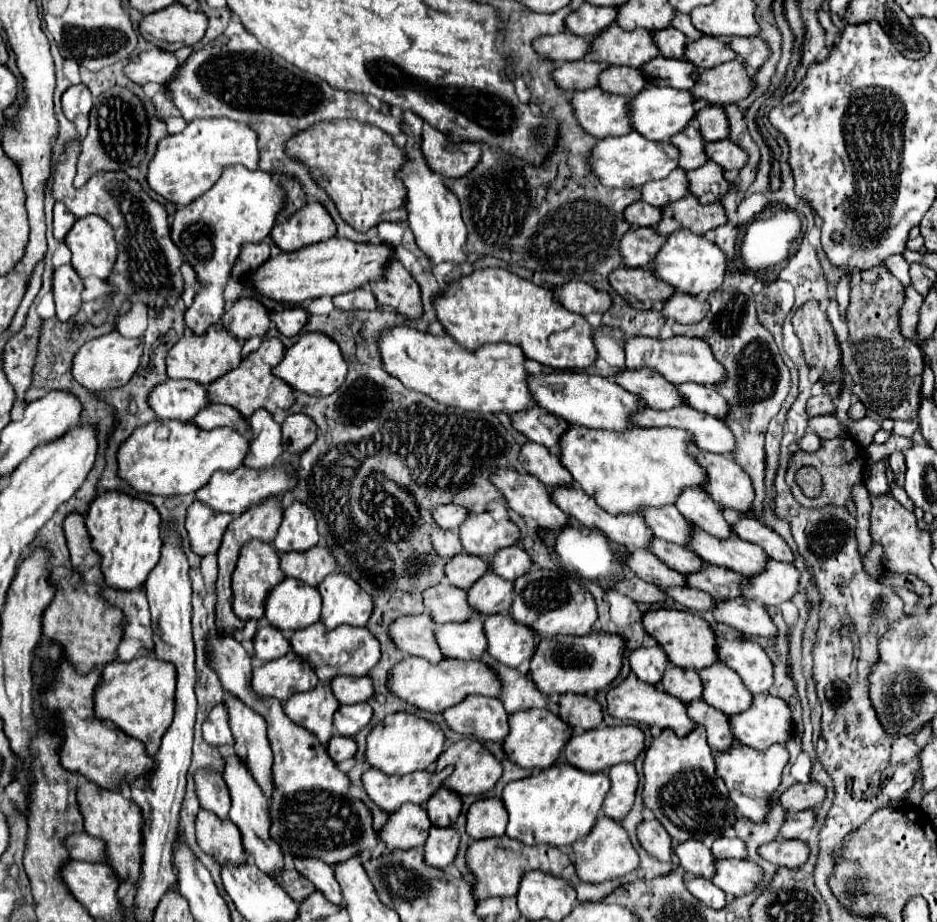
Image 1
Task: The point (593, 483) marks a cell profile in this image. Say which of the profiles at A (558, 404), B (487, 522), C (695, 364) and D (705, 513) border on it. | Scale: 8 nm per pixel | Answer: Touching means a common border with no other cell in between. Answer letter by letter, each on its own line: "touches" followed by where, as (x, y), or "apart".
A: touches (600, 428)
B: apart
C: apart
D: touches (683, 490)

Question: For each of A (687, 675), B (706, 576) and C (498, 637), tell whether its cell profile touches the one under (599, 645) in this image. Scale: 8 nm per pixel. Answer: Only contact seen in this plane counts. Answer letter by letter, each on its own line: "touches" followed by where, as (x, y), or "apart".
A: apart
B: apart
C: touches (534, 650)

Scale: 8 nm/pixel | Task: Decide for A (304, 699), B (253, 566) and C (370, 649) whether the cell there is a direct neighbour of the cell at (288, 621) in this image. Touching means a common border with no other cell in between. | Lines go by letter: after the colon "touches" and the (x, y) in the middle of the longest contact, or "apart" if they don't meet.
A: apart
B: touches (266, 594)
C: touches (304, 628)

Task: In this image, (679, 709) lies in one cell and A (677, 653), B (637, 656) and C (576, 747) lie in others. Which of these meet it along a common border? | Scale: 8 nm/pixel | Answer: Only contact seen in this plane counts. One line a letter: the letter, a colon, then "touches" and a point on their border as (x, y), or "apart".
A: apart
B: touches (643, 681)
C: touches (632, 722)

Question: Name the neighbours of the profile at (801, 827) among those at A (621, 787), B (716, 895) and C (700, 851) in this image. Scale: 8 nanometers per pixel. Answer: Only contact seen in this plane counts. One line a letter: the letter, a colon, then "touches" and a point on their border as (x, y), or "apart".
A: apart
B: apart
C: apart

